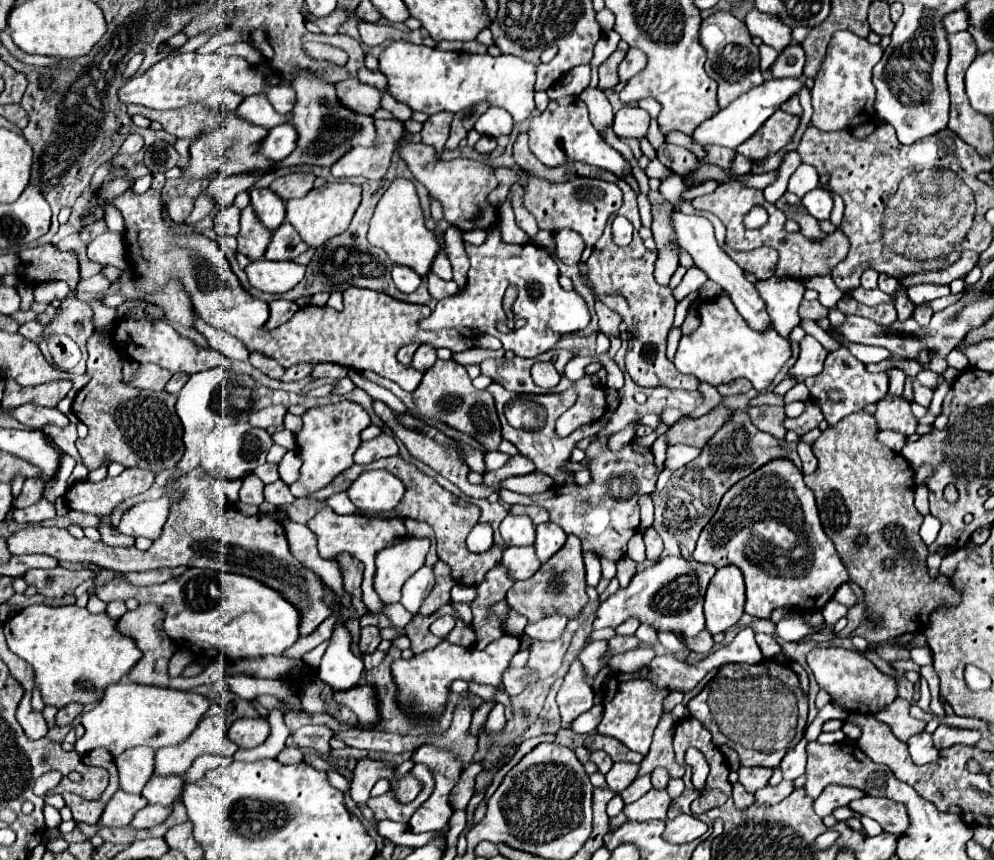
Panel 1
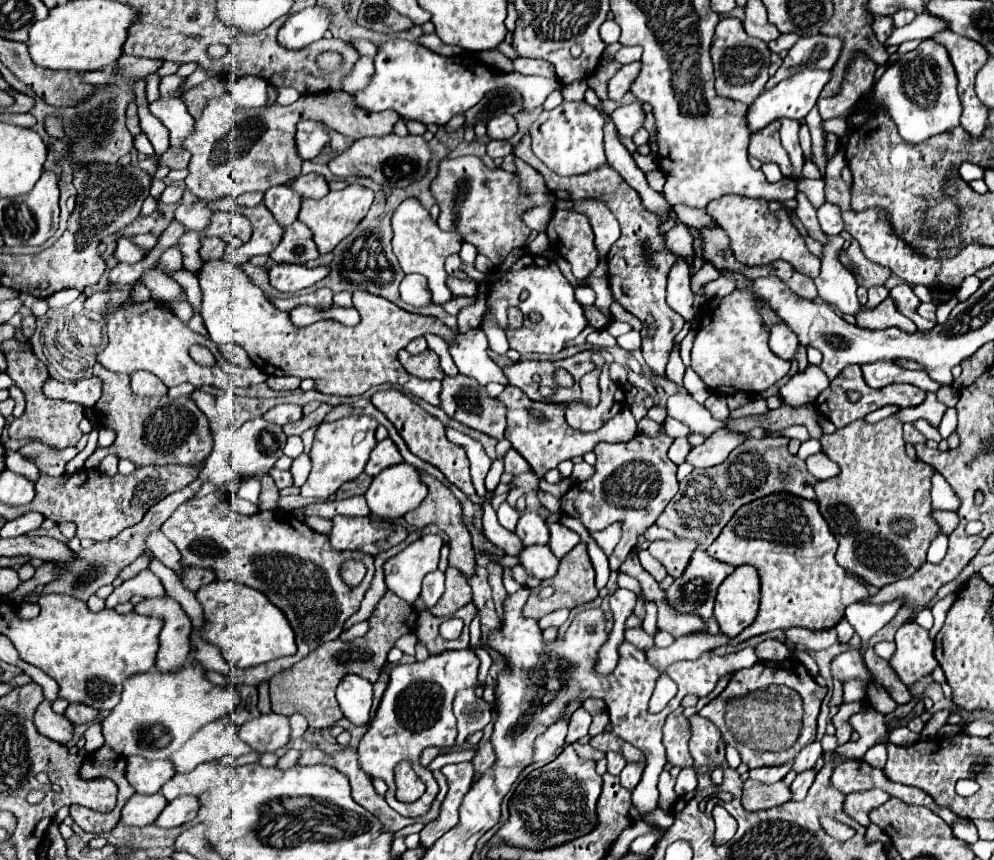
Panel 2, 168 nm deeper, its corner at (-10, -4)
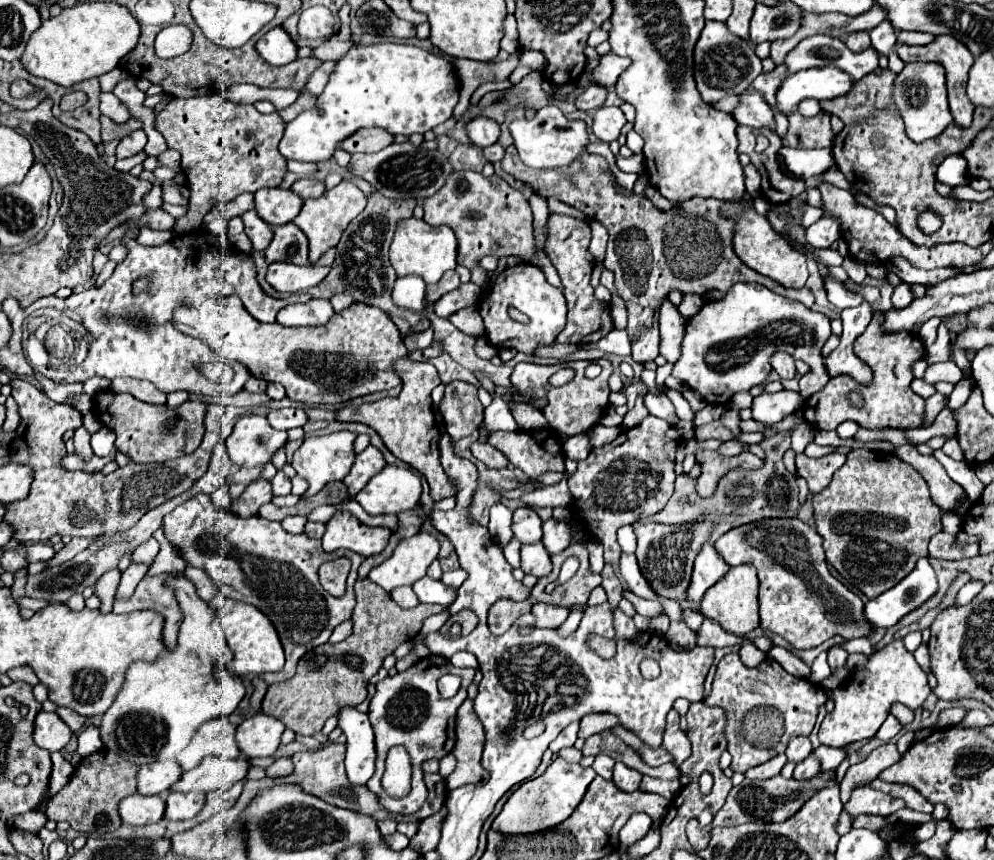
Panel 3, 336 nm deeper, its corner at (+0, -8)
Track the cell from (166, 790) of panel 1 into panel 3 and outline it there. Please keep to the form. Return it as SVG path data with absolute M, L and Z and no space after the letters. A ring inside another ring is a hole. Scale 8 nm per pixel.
M208 757L196 769L184 771L180 783L172 791L202 791L210 793L216 789L230 789L236 781L244 779L250 769L248 759L220 759Z

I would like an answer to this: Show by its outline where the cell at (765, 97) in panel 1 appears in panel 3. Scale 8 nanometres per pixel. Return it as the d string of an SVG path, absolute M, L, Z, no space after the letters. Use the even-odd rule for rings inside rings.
M820 67L820 69L804 69L790 75L780 91L776 93L778 109L782 113L790 113L798 109L802 99L836 99L850 93L854 81L848 73L836 67Z

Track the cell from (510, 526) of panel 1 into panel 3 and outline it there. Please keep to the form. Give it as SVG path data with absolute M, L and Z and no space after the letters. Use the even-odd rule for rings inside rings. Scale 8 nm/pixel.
M524 505L514 511L512 531L520 543L538 543L542 539L542 521L532 507Z

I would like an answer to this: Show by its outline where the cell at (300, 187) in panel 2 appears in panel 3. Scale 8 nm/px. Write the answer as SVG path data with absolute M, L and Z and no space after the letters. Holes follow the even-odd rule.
M306 177L306 179L298 179L292 185L292 191L296 195L300 195L302 199L308 199L308 197L320 197L326 189L324 189L324 183L322 181L316 181L312 177Z

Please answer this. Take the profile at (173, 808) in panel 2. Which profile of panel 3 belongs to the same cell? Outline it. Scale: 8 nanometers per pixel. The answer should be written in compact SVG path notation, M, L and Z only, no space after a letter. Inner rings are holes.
M172 791L166 799L166 819L172 821L180 821L180 819L192 819L194 815L198 815L198 811L204 807L206 803L206 793L178 793Z

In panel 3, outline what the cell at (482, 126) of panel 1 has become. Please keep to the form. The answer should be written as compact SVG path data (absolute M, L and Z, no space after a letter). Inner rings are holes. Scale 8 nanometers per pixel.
M476 117L466 123L466 135L476 147L488 147L498 141L500 127L494 119L488 117Z

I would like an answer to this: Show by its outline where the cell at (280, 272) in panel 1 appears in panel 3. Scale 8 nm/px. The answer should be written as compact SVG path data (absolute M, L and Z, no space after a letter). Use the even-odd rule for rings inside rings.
M272 263L268 267L268 283L282 293L300 293L316 287L330 273L330 267L320 265L292 265L292 263Z

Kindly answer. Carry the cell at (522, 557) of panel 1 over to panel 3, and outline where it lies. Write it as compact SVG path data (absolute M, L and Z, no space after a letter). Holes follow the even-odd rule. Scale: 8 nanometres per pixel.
M542 543L522 545L522 571L534 577L546 577L552 571L552 561Z

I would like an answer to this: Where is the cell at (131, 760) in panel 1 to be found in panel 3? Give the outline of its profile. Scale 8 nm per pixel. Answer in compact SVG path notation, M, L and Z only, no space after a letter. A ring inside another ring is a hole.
M156 761L140 767L138 793L140 795L162 795L180 779L182 767L176 761Z

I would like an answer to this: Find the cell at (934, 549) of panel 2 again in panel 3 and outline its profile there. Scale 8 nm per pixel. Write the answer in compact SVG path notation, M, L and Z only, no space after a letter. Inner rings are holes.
M920 559L910 575L906 575L896 587L878 595L876 599L866 603L866 617L874 627L892 627L904 615L924 605L938 591L938 579L928 563L928 559Z

